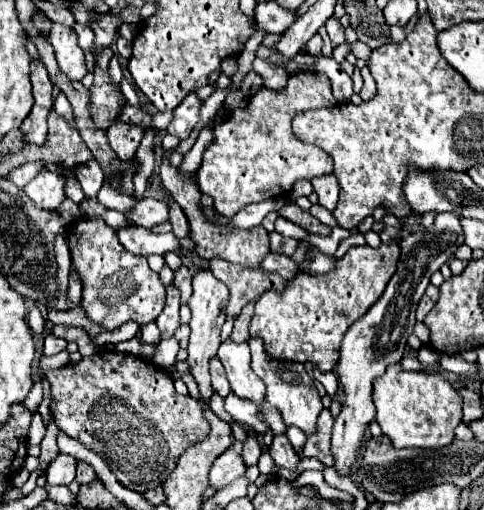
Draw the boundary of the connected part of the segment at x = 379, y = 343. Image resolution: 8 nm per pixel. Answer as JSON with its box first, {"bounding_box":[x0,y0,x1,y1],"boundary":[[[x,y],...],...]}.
{"bounding_box":[331,214,465,476],"boundary":[[[437,214],[435,224],[431,228],[413,226],[409,234],[401,238],[399,264],[383,296],[367,310],[363,318],[353,322],[351,328],[347,330],[339,348],[339,362],[337,362],[339,370],[337,376],[345,388],[345,402],[341,406],[339,416],[335,418],[331,436],[331,456],[335,460],[333,466],[339,476],[351,476],[365,428],[369,426],[369,422],[375,420],[375,406],[371,400],[373,380],[385,374],[389,366],[397,364],[403,358],[407,338],[413,334],[417,304],[429,284],[431,274],[443,266],[443,262],[451,256],[451,248],[453,250],[459,248],[463,240],[465,240],[463,228],[455,214]]]}

